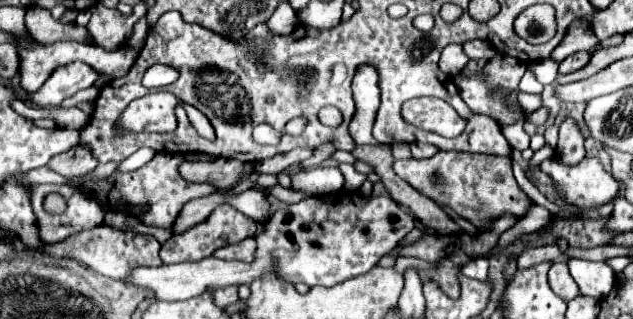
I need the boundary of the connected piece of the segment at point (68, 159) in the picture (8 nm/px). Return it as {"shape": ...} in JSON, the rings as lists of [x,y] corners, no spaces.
{"shape":[[[77,145],[69,149],[67,153],[53,157],[53,161],[49,161],[47,167],[65,177],[81,177],[85,173],[91,173],[97,167],[97,159],[93,159],[89,149]]]}

